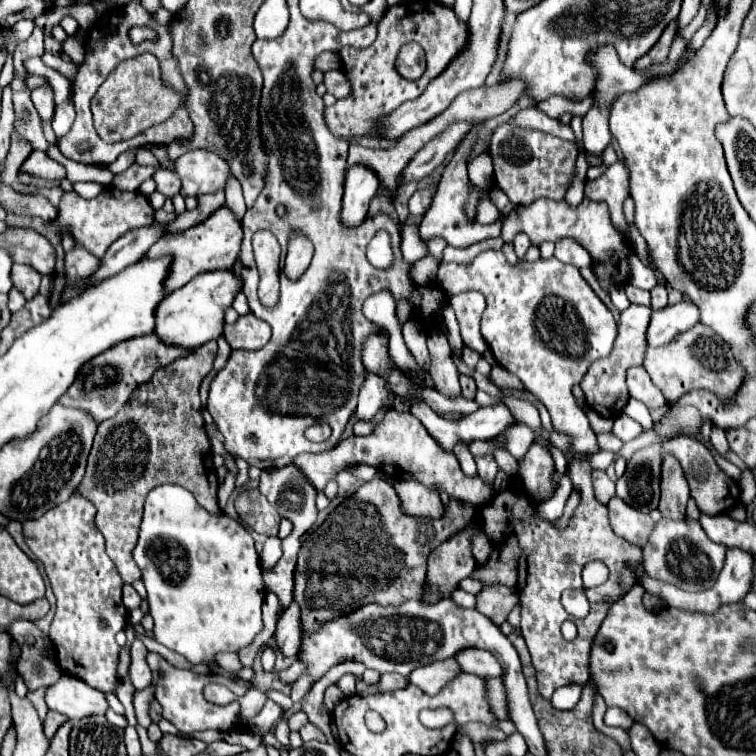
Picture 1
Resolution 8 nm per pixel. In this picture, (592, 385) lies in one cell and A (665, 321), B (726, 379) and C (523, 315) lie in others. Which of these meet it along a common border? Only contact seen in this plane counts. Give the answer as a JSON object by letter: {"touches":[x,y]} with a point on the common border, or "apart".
{"A":{"touches":[647,329]},"B":{"touches":[644,356]},"C":{"touches":[604,356]}}

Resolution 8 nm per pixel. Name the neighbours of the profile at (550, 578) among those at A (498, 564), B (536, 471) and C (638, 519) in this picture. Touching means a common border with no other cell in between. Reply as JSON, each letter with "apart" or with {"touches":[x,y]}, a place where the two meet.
{"A":{"touches":[520,554]},"B":{"touches":[525,493]},"C":{"touches":[617,534]}}

